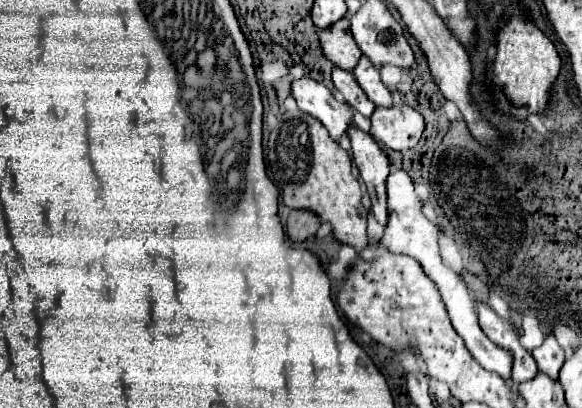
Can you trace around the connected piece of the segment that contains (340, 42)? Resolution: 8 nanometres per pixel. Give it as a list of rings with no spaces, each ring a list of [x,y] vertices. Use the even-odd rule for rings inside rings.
[[[341,18],[339,22],[331,24],[327,30],[321,30],[319,44],[325,58],[343,70],[353,70],[355,62],[361,58],[361,50],[349,32],[347,18]]]

